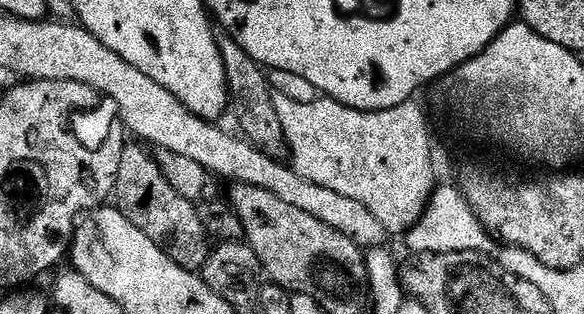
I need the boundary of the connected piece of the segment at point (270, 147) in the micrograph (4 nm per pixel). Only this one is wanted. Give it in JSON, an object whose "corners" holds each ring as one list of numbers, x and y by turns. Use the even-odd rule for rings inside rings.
{"corners":[[219,32,216,33,215,39,225,64,229,102,233,107,233,114,235,110,236,116,239,117,239,126,243,129,240,130,242,137,271,158,286,159,289,154,287,137,275,103,275,94,268,81,268,71,260,66,257,60,253,60,253,56,249,56,249,52,245,52,245,48,241,48,241,44,237,44,231,34]]}

